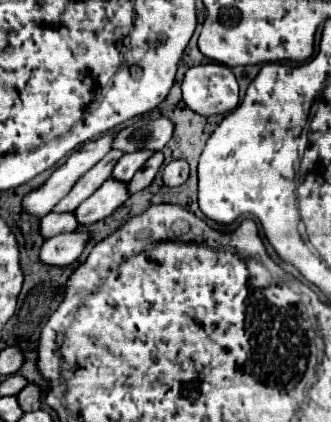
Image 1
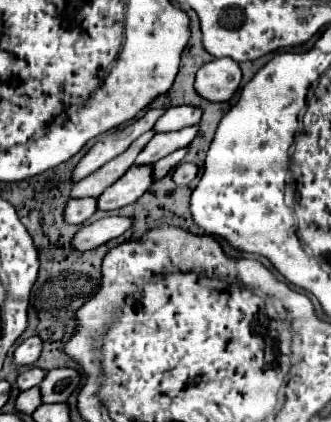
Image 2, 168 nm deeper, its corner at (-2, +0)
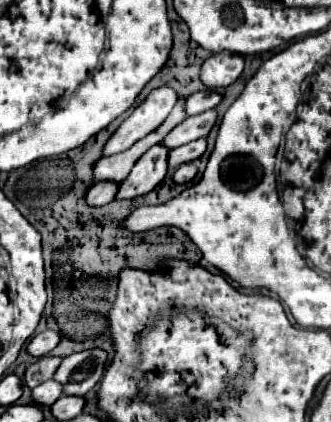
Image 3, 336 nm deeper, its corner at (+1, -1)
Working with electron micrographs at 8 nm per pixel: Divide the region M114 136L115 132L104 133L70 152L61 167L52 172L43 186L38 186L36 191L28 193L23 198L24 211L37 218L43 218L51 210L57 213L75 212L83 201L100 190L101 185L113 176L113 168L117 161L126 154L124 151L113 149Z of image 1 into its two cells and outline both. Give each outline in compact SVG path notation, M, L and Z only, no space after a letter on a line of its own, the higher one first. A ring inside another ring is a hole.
M110 131L104 133L98 138L86 142L70 152L70 154L66 156L61 167L58 167L52 172L52 175L47 178L47 182L45 182L43 186L38 186L36 191L28 193L25 198L23 198L22 207L24 208L24 211L27 211L27 213L30 213L31 215L35 215L37 218L43 218L43 216L48 215L49 212L55 208L56 203L59 203L59 201L71 191L72 187L75 186L75 183L77 183L87 171L91 170L94 165L97 165L100 159L103 159L107 153L113 150L112 145L114 136L116 136L115 132Z
M113 149L103 159L100 159L97 165L94 165L91 170L87 171L75 186L72 187L71 191L56 203L53 212L67 213L75 212L75 209L86 201L88 197L91 197L93 193L100 190L101 185L107 179L113 176L113 168L117 161L120 161L126 153L121 150Z

